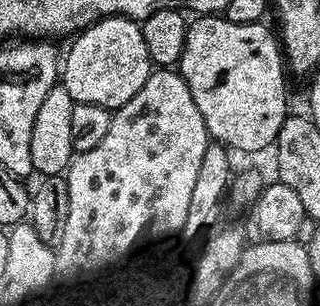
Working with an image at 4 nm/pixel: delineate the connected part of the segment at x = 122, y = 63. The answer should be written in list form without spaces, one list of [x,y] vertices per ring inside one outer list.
[[[123,16],[100,18],[71,39],[72,47],[62,58],[62,85],[76,103],[98,104],[115,112],[146,84],[154,67],[140,28],[139,21]]]

